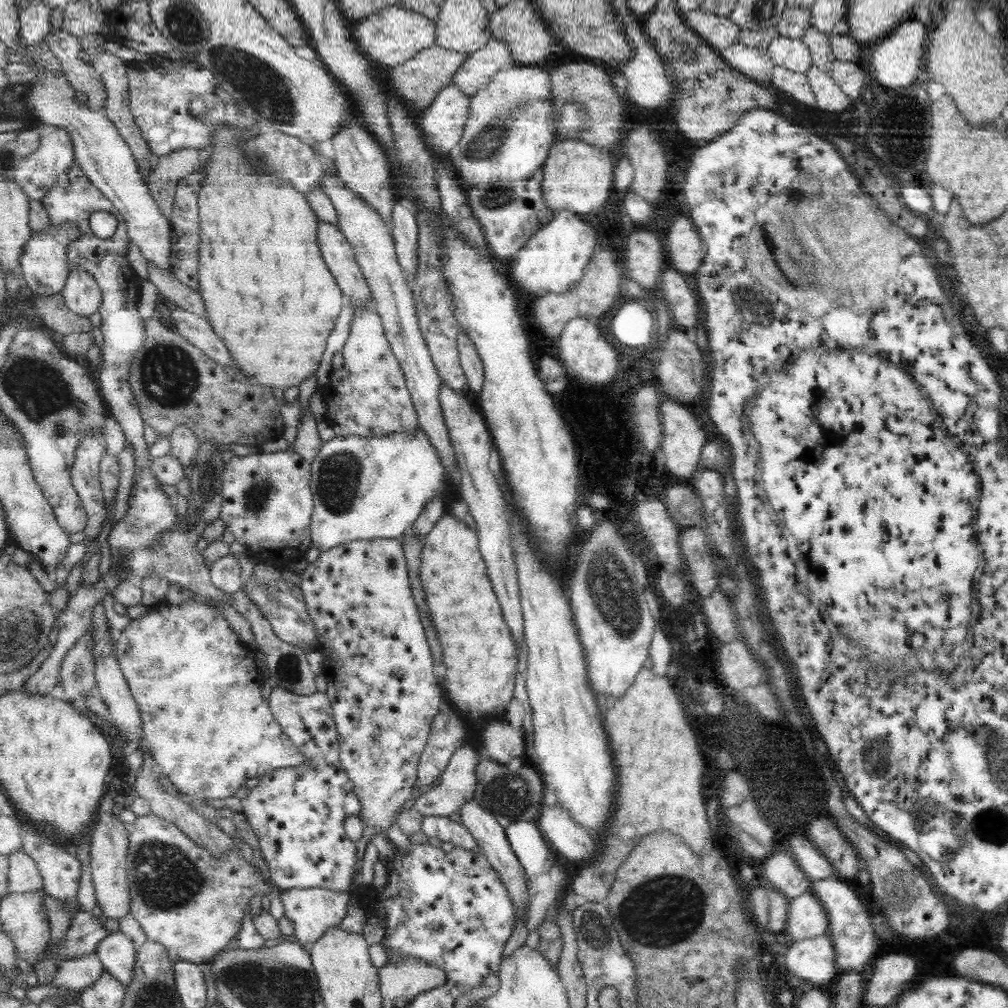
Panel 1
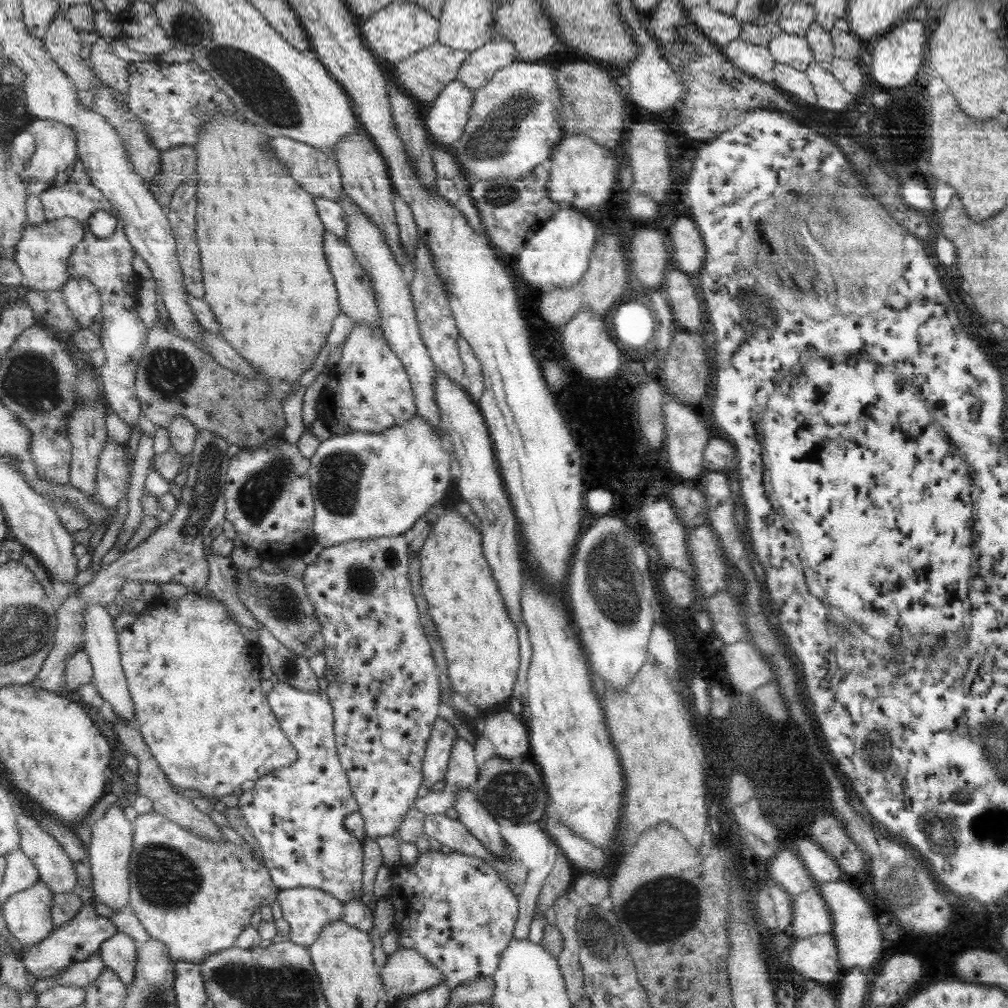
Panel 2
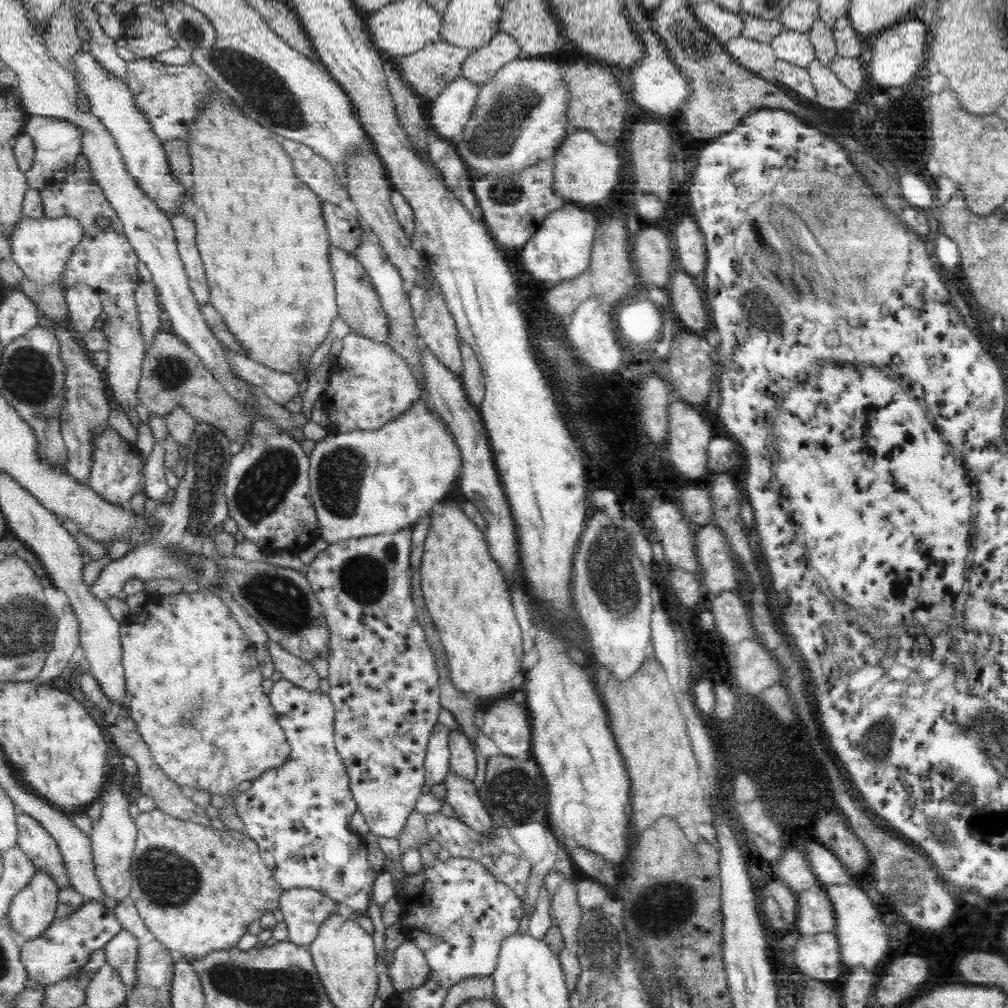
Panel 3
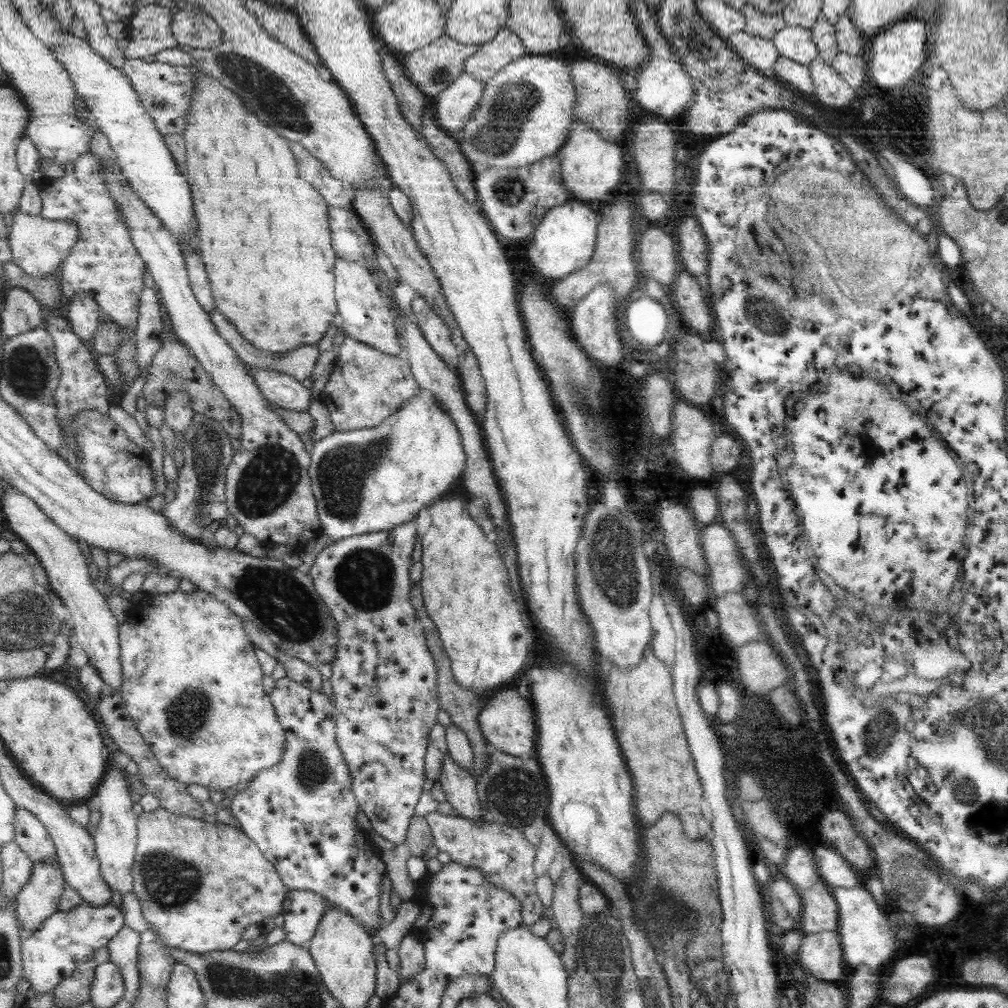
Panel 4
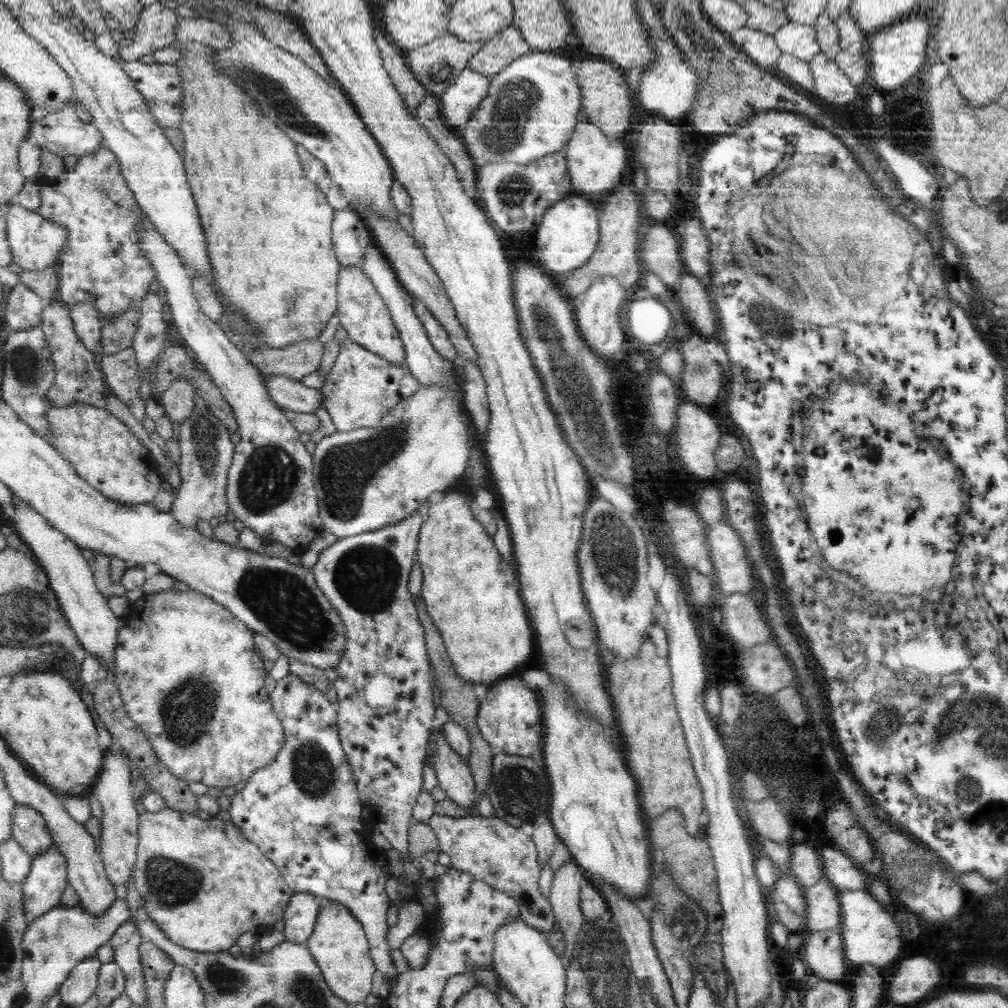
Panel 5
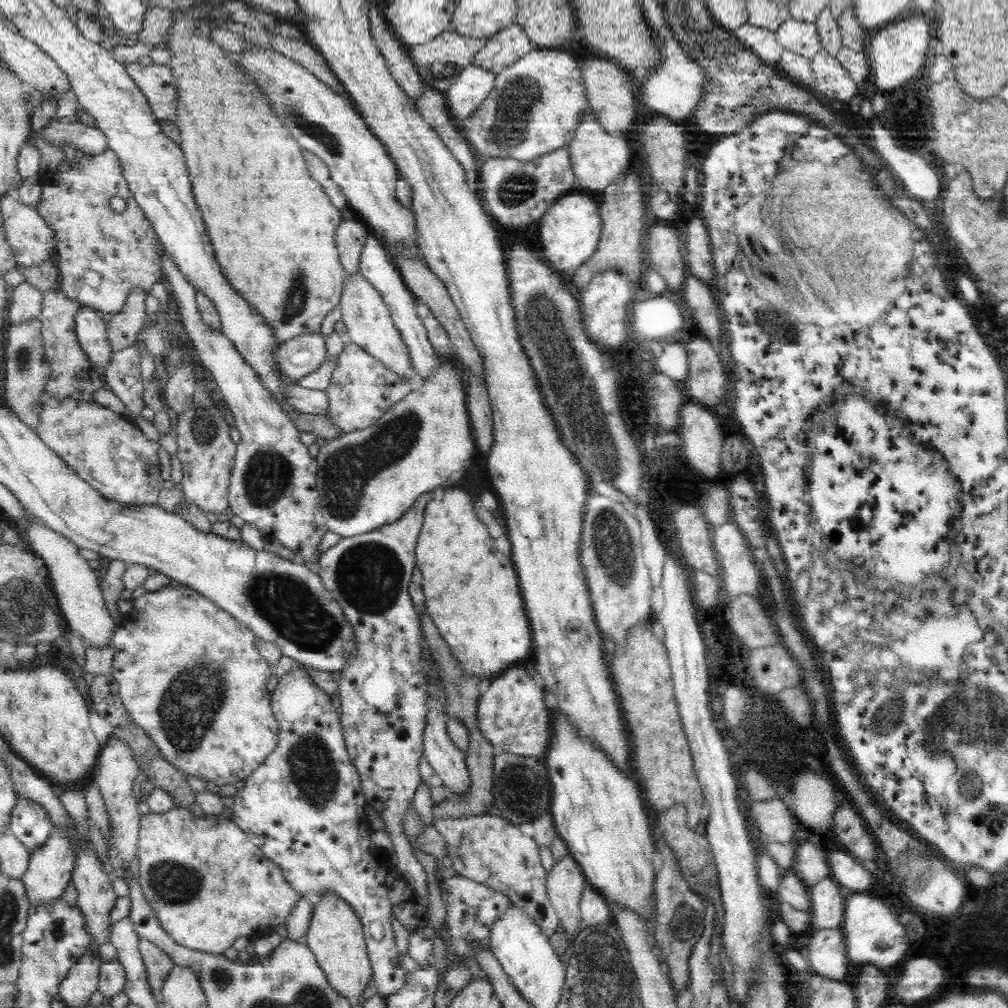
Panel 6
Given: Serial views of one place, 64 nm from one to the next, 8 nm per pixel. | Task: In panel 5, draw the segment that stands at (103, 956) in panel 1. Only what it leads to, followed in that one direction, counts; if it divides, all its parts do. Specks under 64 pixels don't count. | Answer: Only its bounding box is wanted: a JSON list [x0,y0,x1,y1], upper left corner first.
[110,921,150,1007]

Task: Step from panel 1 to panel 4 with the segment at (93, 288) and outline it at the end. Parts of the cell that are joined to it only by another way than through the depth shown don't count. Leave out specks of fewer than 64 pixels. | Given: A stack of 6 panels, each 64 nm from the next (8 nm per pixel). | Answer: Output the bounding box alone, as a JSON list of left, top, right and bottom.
[65,294,104,344]

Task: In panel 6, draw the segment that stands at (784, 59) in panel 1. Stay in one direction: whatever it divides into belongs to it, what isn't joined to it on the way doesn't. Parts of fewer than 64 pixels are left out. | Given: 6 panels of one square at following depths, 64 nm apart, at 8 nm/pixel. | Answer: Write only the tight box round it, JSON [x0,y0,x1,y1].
[774,16,822,59]

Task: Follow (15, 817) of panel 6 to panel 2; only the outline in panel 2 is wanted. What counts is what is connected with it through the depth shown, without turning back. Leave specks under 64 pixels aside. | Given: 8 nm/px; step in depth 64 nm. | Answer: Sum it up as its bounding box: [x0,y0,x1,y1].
[18,811,79,893]

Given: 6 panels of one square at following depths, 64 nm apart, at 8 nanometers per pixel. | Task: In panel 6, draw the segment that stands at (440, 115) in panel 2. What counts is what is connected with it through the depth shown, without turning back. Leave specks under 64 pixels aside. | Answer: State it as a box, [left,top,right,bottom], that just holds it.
[447,64,497,122]

